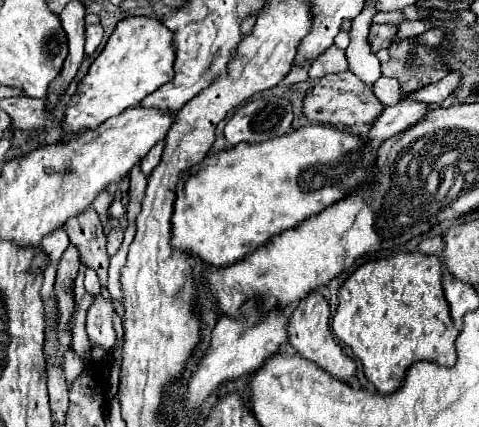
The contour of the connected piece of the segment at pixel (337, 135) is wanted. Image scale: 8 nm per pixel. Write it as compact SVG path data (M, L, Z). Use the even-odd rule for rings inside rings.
M309 125L265 143L239 143L231 149L209 153L199 165L195 165L203 169L197 173L181 173L171 219L171 245L189 255L197 255L209 265L231 265L257 247L265 245L273 235L297 227L301 221L321 213L325 207L349 195L349 191L355 191L363 179L369 179L369 167L375 163L375 157L377 155L367 141L327 125Z

